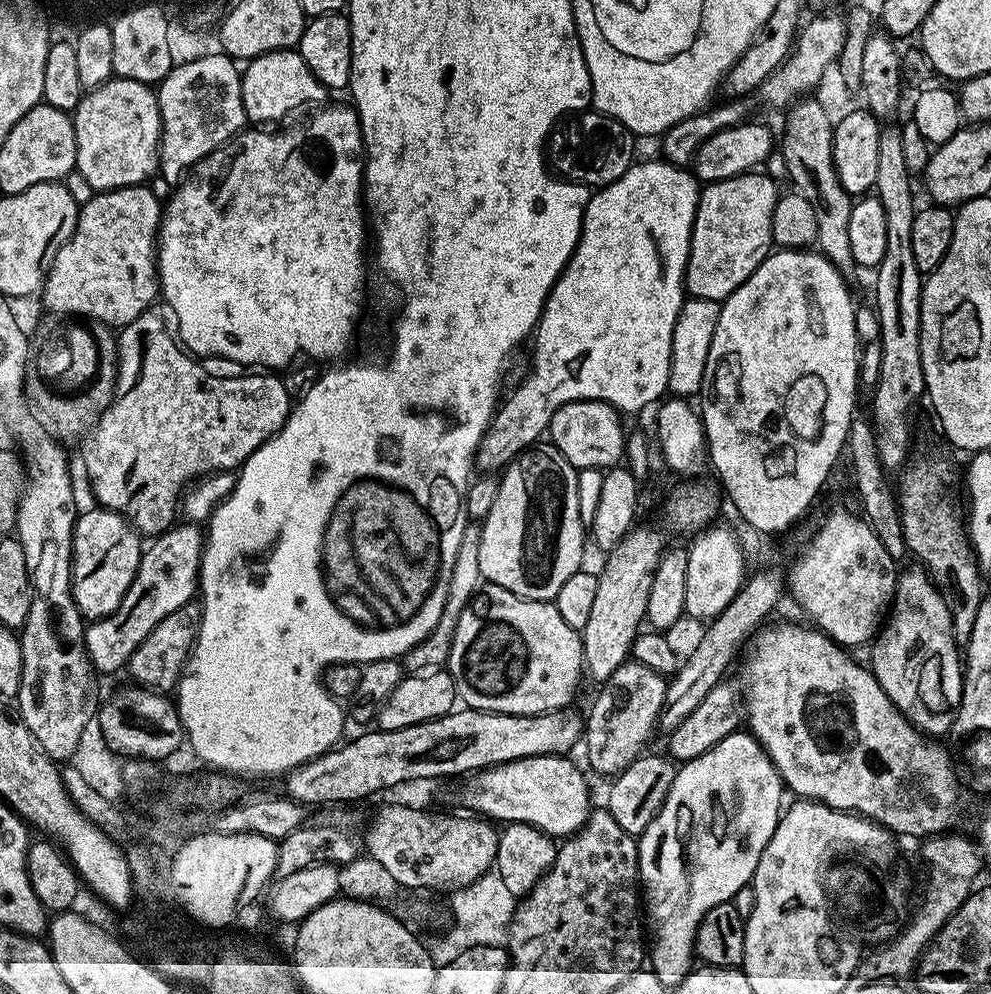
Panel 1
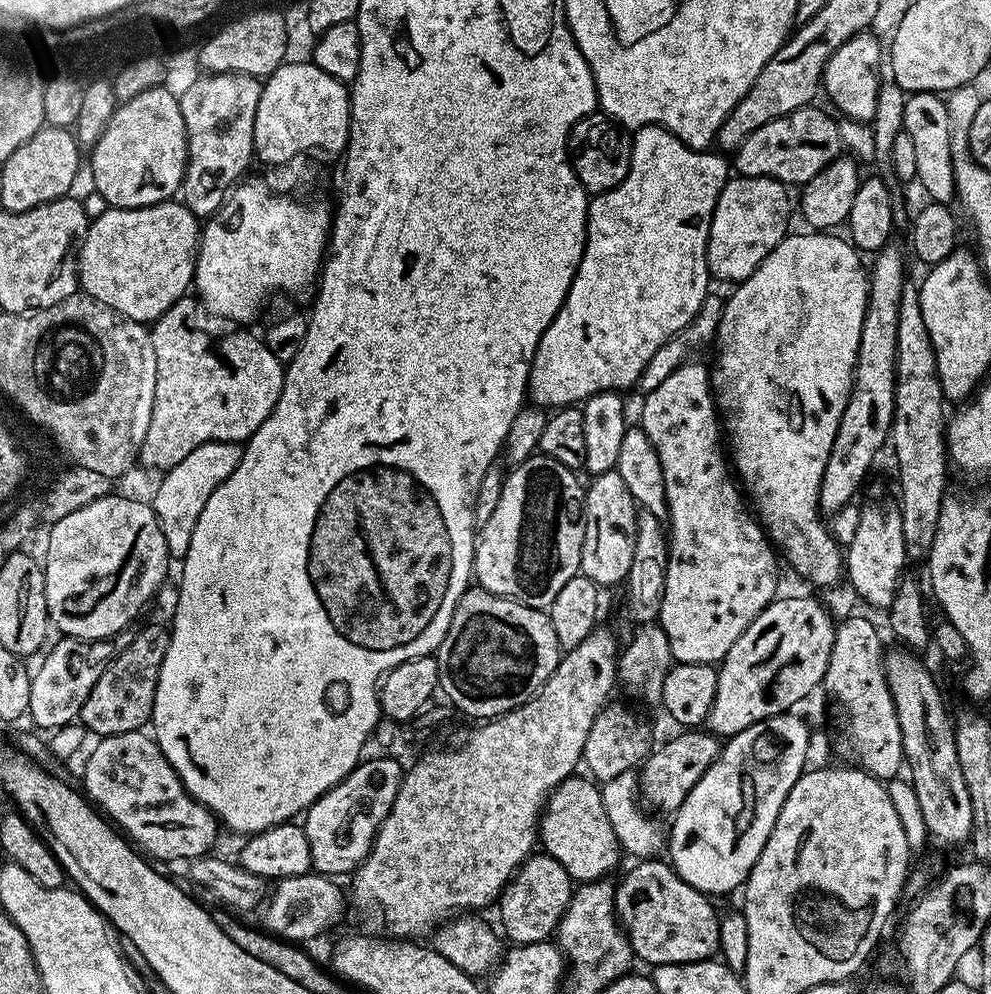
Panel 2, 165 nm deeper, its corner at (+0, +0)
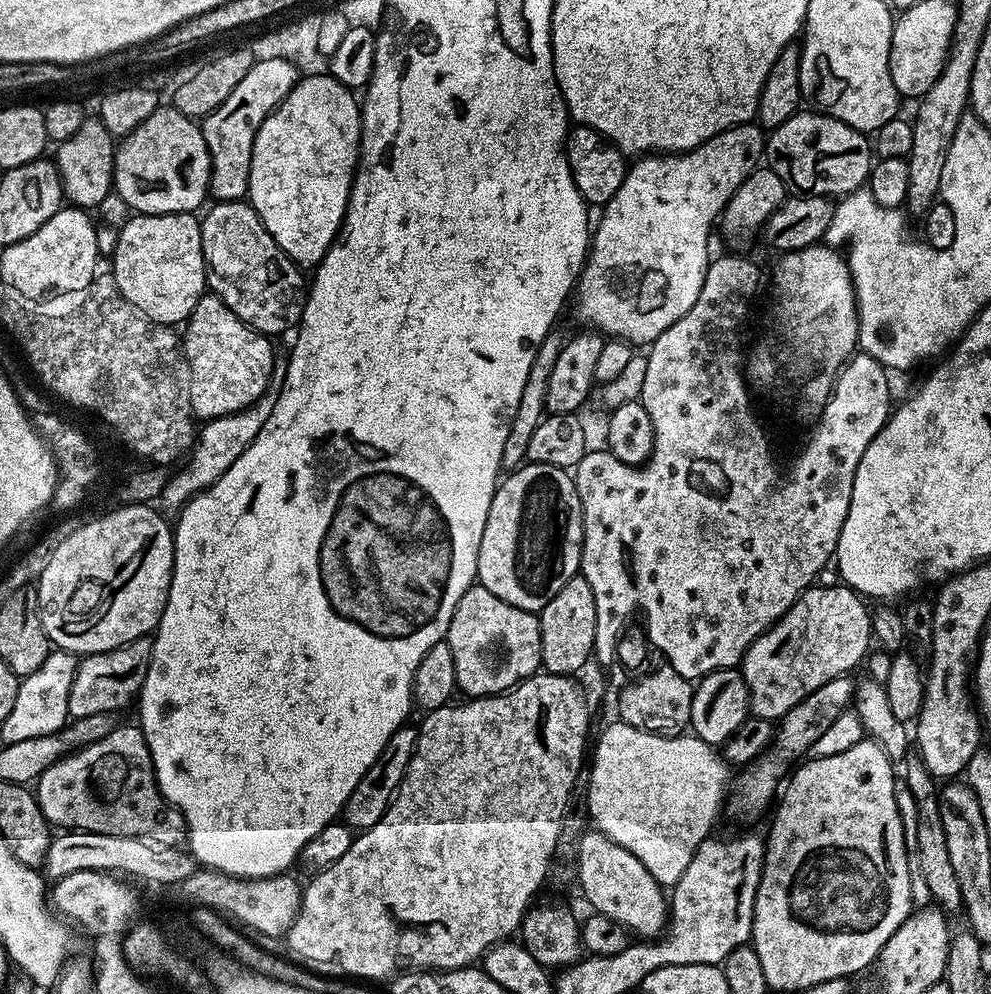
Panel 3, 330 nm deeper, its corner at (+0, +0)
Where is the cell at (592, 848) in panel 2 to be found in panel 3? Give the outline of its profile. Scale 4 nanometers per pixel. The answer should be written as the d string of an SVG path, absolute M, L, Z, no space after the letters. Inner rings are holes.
M588 830L581 835L576 841L578 846L578 854L576 855L575 875L580 876L580 888L584 891L584 896L588 899L588 904L593 913L610 918L614 922L618 922L623 928L627 928L629 933L638 935L640 938L656 938L665 931L666 925L670 919L670 900L662 889L661 881L654 878L654 874L650 874L650 870L646 870L646 866L642 866L640 857L630 854L630 850L626 850L616 840L610 839L608 835L599 830Z

